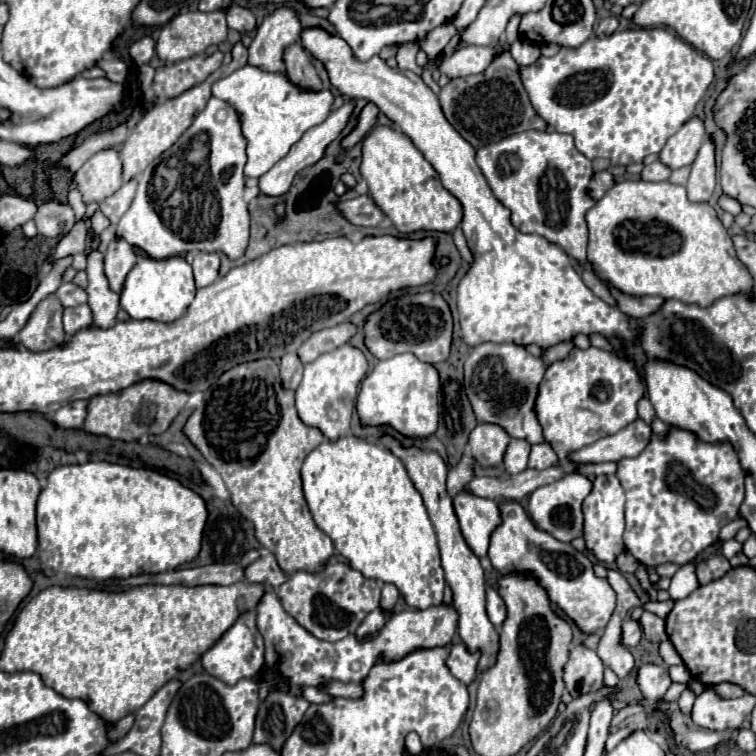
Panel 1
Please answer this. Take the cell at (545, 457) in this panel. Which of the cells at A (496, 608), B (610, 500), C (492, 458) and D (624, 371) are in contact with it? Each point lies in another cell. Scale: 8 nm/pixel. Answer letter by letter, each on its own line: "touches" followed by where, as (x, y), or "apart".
A: apart
B: apart
C: apart
D: touches (553, 449)

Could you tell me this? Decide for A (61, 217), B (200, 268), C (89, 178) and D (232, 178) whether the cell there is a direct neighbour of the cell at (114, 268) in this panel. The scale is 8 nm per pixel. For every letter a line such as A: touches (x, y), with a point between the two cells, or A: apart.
A: apart
B: apart
C: apart
D: touches (127, 241)

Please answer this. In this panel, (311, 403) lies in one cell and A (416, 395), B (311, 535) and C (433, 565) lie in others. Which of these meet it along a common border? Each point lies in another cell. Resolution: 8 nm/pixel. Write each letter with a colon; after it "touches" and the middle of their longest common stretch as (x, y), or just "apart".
A: touches (358, 387)
B: touches (303, 421)
C: touches (338, 437)

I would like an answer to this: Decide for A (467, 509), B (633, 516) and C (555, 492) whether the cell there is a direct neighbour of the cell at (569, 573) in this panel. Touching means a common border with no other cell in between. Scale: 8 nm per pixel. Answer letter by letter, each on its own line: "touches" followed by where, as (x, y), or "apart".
A: touches (493, 528)
B: apart
C: touches (547, 531)

